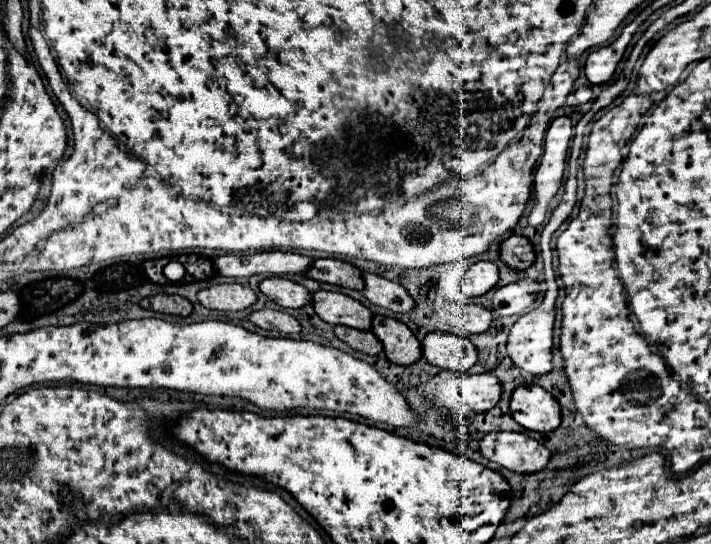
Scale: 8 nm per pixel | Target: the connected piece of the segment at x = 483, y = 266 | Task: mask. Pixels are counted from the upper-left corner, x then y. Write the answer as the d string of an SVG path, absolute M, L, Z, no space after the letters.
M475 262L465 280L463 280L463 294L469 298L483 296L493 290L499 282L499 268L493 262Z

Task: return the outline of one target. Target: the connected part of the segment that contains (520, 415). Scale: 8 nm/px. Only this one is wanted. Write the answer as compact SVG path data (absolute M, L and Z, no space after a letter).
M533 384L519 386L511 396L513 418L527 430L553 432L561 424L561 406L551 392Z

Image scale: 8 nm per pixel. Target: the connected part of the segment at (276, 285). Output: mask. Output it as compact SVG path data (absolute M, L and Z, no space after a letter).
M277 276L265 278L259 284L259 288L269 300L277 302L283 308L303 308L305 304L311 302L311 292L305 286L291 282L287 278L277 278Z

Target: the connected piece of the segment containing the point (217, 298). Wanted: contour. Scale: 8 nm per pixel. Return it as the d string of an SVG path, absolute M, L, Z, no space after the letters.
M215 284L199 292L199 302L211 310L237 312L253 306L257 302L257 294L243 284Z

